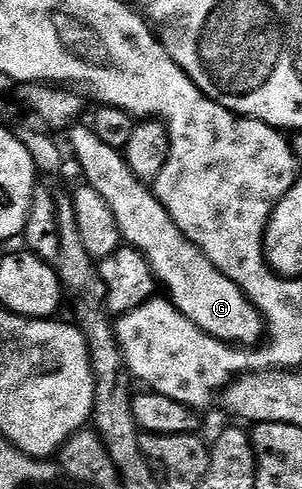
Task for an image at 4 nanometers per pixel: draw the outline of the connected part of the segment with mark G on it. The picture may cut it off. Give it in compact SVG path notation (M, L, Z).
M75 126L69 135L70 147L86 178L83 180L96 189L104 201L108 201L108 209L112 209L112 217L116 217L123 240L148 261L155 280L166 286L165 294L175 309L184 313L196 329L216 337L222 343L257 348L266 335L266 321L256 305L252 305L248 296L231 279L224 277L224 273L212 265L210 257L180 231L153 190L134 176L126 164L125 154L112 149L112 145L104 145L104 141L96 137L93 126L82 126Z

